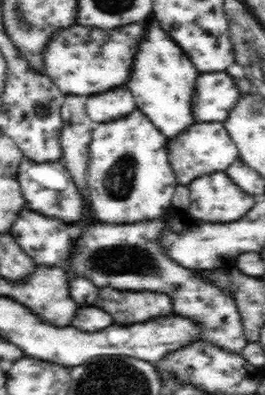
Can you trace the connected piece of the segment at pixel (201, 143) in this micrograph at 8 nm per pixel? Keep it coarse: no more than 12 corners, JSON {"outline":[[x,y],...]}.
{"outline":[[196,122],[167,153],[177,183],[239,159],[223,122]]}

